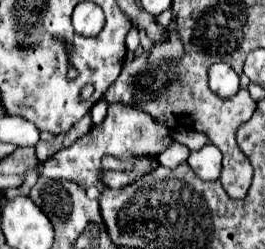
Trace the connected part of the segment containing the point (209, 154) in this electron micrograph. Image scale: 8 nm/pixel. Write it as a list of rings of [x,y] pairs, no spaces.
[[[207,143],[199,151],[193,151],[187,163],[203,181],[215,181],[221,173],[221,151],[215,145]]]

